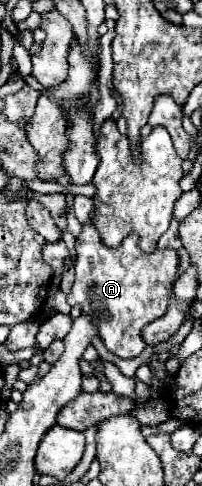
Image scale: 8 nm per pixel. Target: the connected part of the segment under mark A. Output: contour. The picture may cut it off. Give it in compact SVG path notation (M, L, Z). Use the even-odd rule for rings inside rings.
M92 218L82 224L76 252L76 280L68 294L68 304L78 304L82 312L98 316L100 338L110 352L120 358L136 358L144 350L144 340L140 338L142 326L166 312L166 294L176 276L178 254L170 248L142 252L136 234L126 236L118 248L108 248L102 244Z

